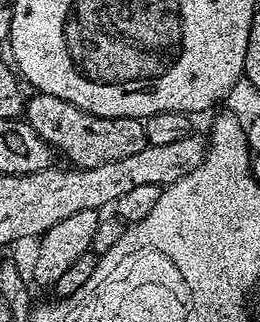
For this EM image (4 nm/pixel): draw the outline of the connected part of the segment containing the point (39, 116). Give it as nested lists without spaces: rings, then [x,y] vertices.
[[[36,92],[27,97],[24,105],[23,119],[27,120],[28,125],[34,129],[39,136],[47,142],[53,150],[60,152],[65,156],[69,165],[78,168],[93,168],[94,166],[102,166],[106,162],[114,162],[118,158],[127,158],[138,154],[144,149],[148,143],[146,138],[146,130],[144,129],[143,119],[135,116],[127,116],[126,118],[106,118],[105,116],[95,116],[89,112],[83,112],[78,106],[74,106],[70,102],[66,102],[62,98],[54,98],[54,94],[46,94],[45,92]]]

